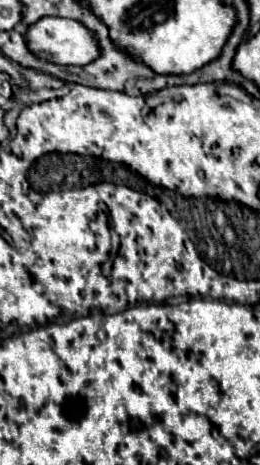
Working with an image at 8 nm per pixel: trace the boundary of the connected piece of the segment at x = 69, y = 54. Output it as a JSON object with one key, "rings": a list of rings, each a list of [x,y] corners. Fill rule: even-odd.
{"rings":[[[43,17],[35,25],[31,25],[27,31],[27,43],[29,49],[45,61],[53,61],[59,65],[87,65],[95,61],[101,53],[97,35],[87,29],[81,21],[77,19],[65,19],[65,17]]]}

